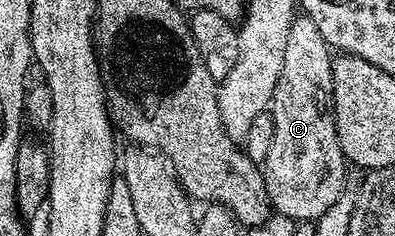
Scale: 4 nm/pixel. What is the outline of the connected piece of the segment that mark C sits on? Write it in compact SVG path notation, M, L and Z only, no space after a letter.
M307 16L293 17L290 34L286 36L286 56L282 59L282 72L278 72L278 84L274 84L274 96L270 113L273 120L273 140L270 152L262 163L269 193L271 209L278 214L297 220L317 220L341 200L344 190L344 166L346 159L338 144L334 112L332 111L332 60L334 54L328 42L318 32L318 24Z

